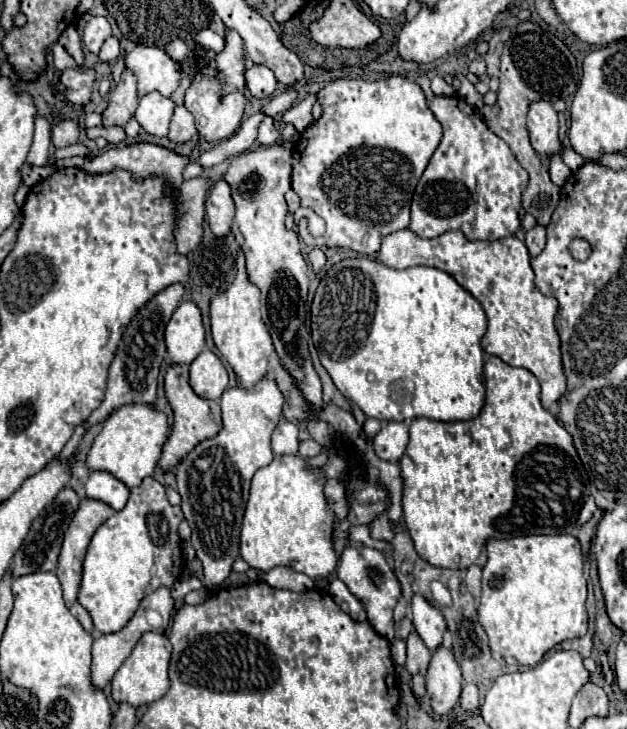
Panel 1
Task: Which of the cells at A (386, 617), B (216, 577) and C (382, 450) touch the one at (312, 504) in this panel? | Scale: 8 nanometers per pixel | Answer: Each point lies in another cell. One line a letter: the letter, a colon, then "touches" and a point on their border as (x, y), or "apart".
A: touches (337, 563)
B: touches (246, 504)
C: apart

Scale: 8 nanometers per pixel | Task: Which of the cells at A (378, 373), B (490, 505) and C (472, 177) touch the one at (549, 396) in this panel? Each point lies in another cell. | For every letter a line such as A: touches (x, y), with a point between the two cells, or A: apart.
A: touches (456, 281)
B: touches (528, 371)
C: touches (462, 233)

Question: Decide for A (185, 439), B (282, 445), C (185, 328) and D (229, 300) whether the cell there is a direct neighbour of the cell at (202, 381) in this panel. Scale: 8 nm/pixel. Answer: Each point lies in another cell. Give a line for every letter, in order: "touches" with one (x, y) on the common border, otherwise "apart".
A: touches (194, 390)
B: apart
C: touches (196, 356)
D: touches (224, 362)

